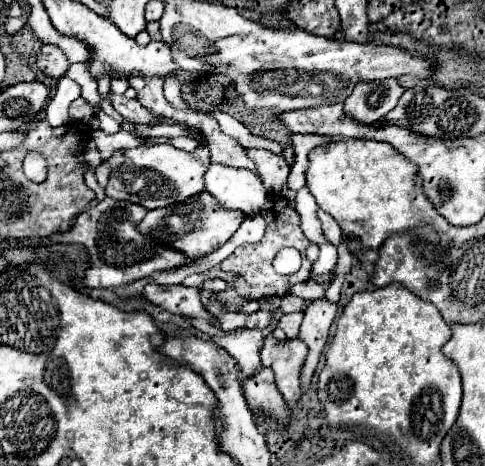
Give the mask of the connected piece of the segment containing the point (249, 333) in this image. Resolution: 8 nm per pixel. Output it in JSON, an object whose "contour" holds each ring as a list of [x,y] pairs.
{"contour":[[[244,329],[242,333],[228,337],[212,337],[220,347],[224,347],[240,365],[242,373],[250,377],[258,371],[260,363],[260,347],[264,343],[264,333],[260,329]]]}

